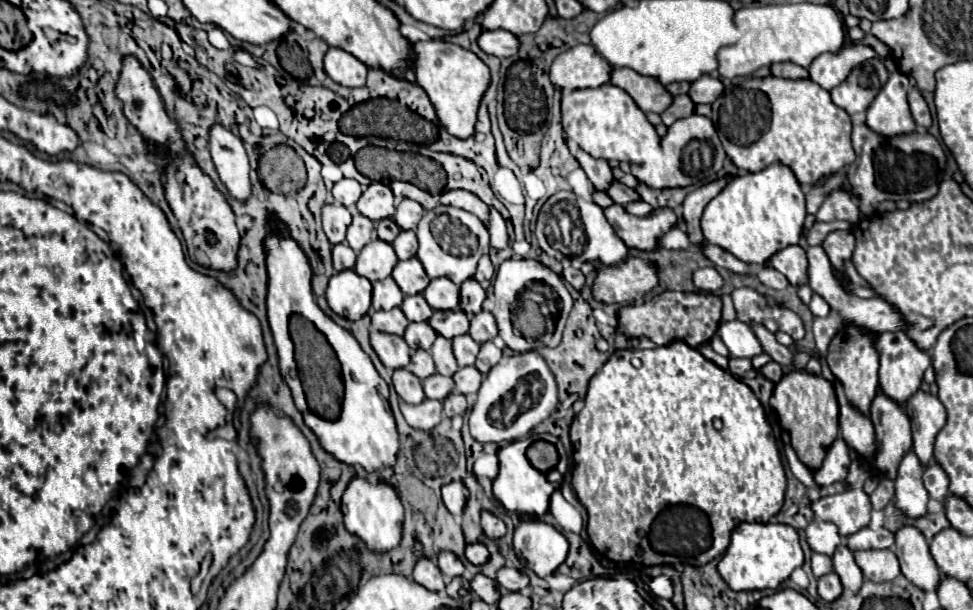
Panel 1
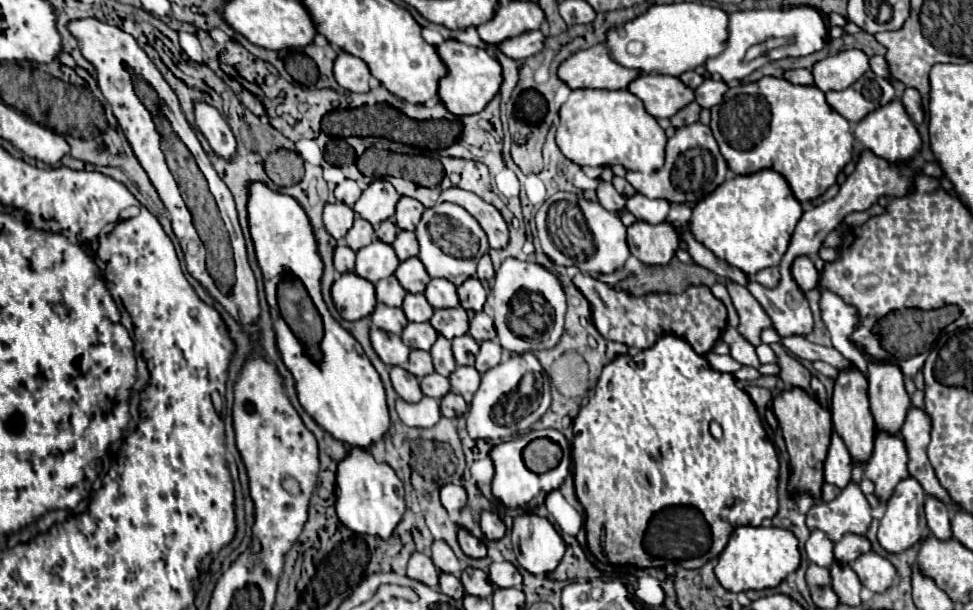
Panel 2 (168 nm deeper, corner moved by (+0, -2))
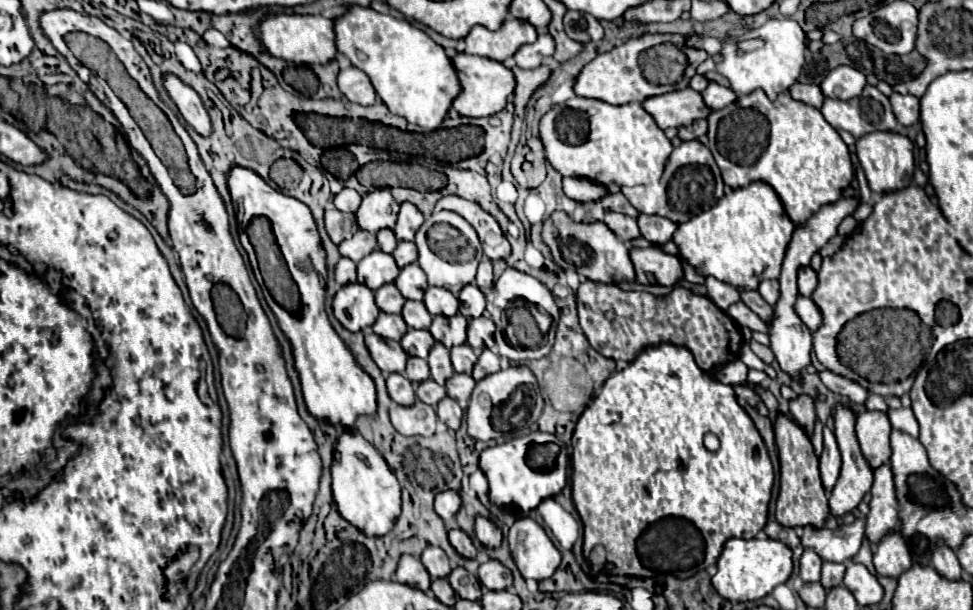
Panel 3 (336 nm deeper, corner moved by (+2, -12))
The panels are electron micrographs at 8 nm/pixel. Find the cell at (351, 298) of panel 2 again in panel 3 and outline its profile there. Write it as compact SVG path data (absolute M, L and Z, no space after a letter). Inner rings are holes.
M348 283L338 289L334 297L334 317L348 329L348 331L362 331L370 327L380 309L374 303L374 293L366 289L366 285Z

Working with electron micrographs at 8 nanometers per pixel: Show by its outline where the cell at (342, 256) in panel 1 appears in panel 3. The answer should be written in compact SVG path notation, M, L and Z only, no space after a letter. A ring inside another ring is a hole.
M342 257L338 263L336 263L336 281L340 285L346 285L346 283L354 283L356 281L356 263Z

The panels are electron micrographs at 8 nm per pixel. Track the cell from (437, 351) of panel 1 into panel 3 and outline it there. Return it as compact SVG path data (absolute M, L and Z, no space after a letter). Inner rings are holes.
M438 343L434 345L434 349L430 351L430 357L428 357L428 363L430 363L432 379L438 385L444 385L446 379L450 379L454 375L454 367L450 363L450 351L444 345L438 345Z

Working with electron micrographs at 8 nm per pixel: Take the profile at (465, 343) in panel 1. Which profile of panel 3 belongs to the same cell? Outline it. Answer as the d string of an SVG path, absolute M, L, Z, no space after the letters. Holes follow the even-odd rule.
M460 345L454 349L454 359L452 363L456 365L456 373L472 373L472 365L476 363L476 355L468 345Z

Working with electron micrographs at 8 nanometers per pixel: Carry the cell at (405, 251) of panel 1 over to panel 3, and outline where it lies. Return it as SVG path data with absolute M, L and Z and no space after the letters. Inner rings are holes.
M400 241L398 247L394 249L392 257L396 259L396 265L402 269L410 263L414 263L418 259L418 251L416 251L416 245L412 241Z

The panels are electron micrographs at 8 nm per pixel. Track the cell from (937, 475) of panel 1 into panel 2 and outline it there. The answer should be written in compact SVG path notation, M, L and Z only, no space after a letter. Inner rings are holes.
M926 497L926 521L928 527L932 531L932 535L940 541L948 541L952 539L952 529L950 529L950 515L948 515L948 507L934 499L934 497Z

